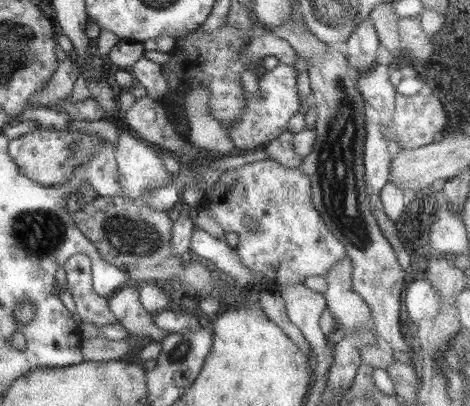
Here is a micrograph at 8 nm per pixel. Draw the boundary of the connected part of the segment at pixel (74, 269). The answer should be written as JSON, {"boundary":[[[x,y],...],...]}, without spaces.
{"boundary":[[[76,253],[65,262],[67,285],[74,299],[77,315],[81,321],[97,327],[115,324],[117,317],[109,309],[107,298],[99,295],[93,287],[92,263],[87,255]]]}

